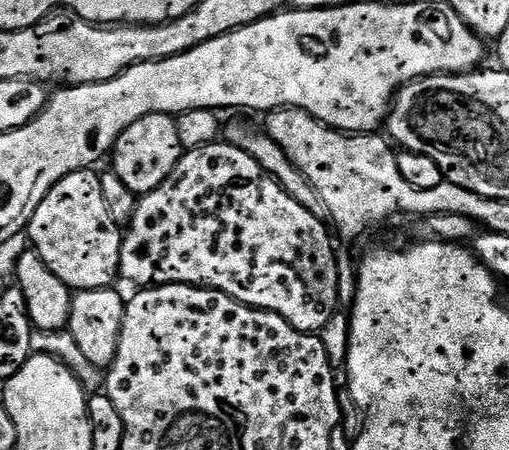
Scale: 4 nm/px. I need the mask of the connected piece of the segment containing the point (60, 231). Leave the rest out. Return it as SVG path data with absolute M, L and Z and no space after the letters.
M96 169L71 172L71 176L63 176L47 196L43 196L43 204L35 208L35 216L31 216L27 238L30 238L32 249L38 256L67 284L69 289L79 290L107 290L118 281L121 272L121 239L122 227L111 216L107 204L103 201L103 188L101 187L101 174Z

